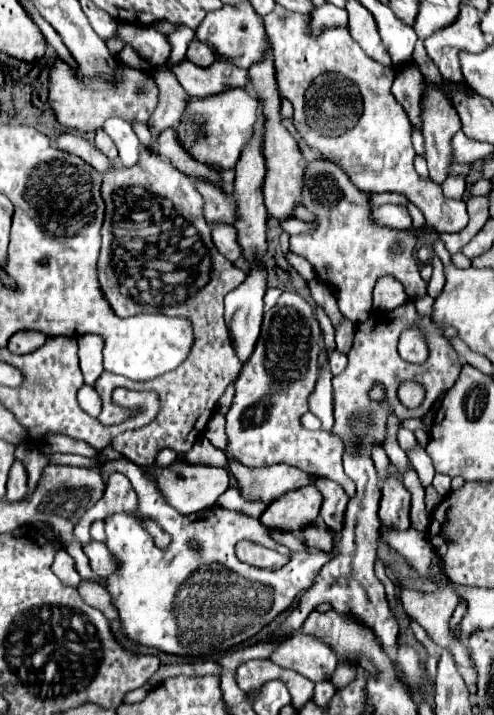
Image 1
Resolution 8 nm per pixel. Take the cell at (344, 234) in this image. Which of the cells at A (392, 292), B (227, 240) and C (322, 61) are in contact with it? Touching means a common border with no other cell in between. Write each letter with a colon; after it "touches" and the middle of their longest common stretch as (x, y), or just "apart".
A: touches (393, 277)
B: apart
C: touches (347, 175)

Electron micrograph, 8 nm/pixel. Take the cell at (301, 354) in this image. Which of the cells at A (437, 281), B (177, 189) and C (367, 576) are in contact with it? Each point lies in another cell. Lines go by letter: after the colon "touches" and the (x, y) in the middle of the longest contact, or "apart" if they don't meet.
A: apart
B: touches (239, 372)
C: touches (348, 475)

